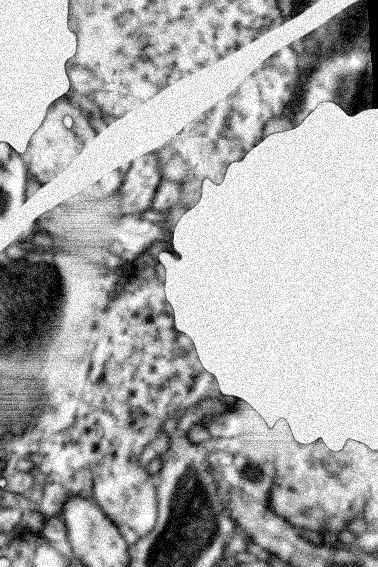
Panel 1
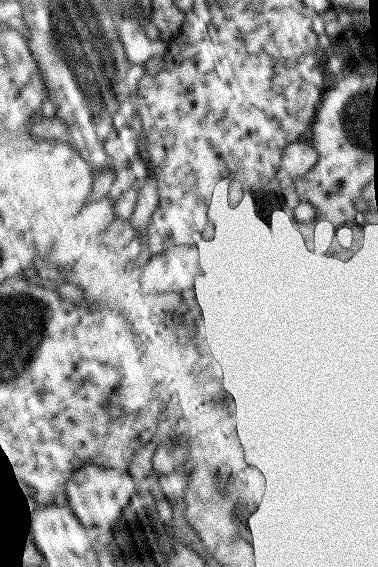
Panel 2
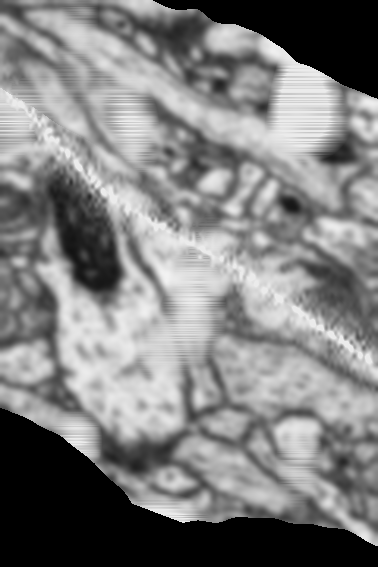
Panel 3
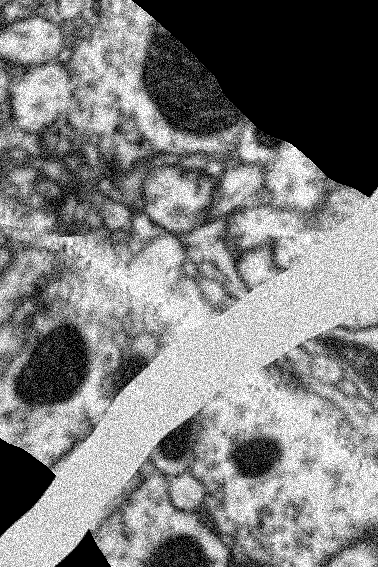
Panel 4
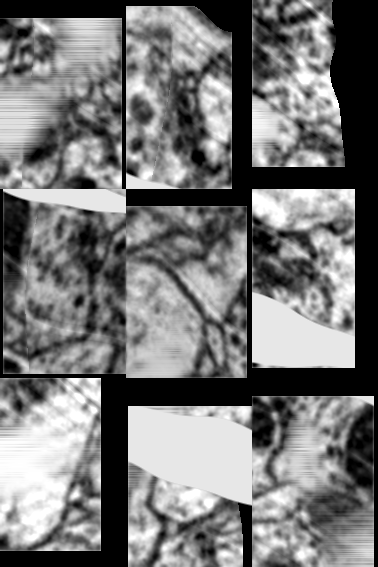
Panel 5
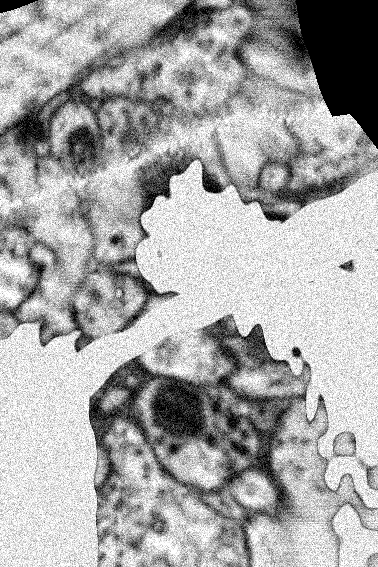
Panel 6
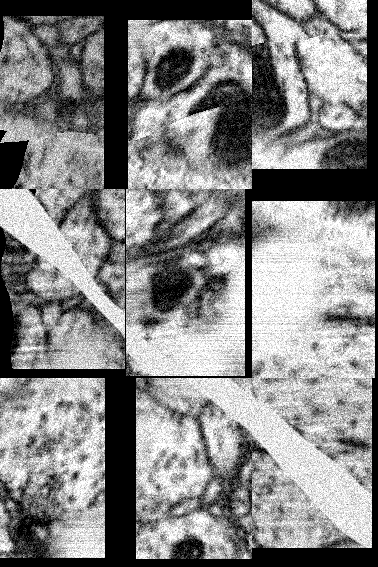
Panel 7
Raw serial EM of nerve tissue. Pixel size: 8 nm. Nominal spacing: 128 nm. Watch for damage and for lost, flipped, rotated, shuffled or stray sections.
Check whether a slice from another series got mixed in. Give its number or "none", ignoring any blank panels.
3

